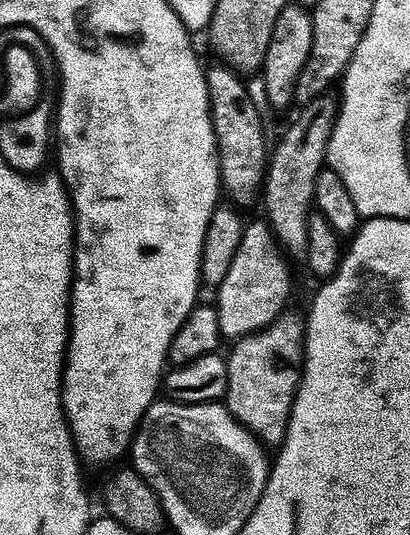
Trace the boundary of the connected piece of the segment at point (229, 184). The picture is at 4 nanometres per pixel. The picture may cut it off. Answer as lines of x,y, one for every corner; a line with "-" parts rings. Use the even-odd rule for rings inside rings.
218,65
206,72
207,88
211,94
211,120
215,126
215,139
219,142
219,173
221,187
236,208
251,207
264,190
269,164
267,135
263,132
263,115
247,92
240,76
226,65

